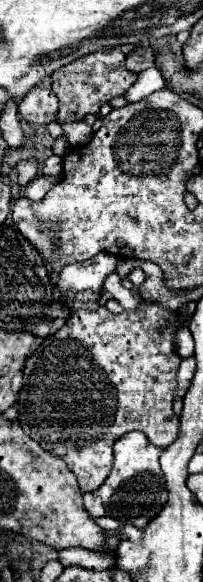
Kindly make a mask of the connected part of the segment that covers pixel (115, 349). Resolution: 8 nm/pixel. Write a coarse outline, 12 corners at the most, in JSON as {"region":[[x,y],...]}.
{"region":[[70,314],[24,366],[20,426],[82,492],[112,446],[178,438],[184,320]]}

